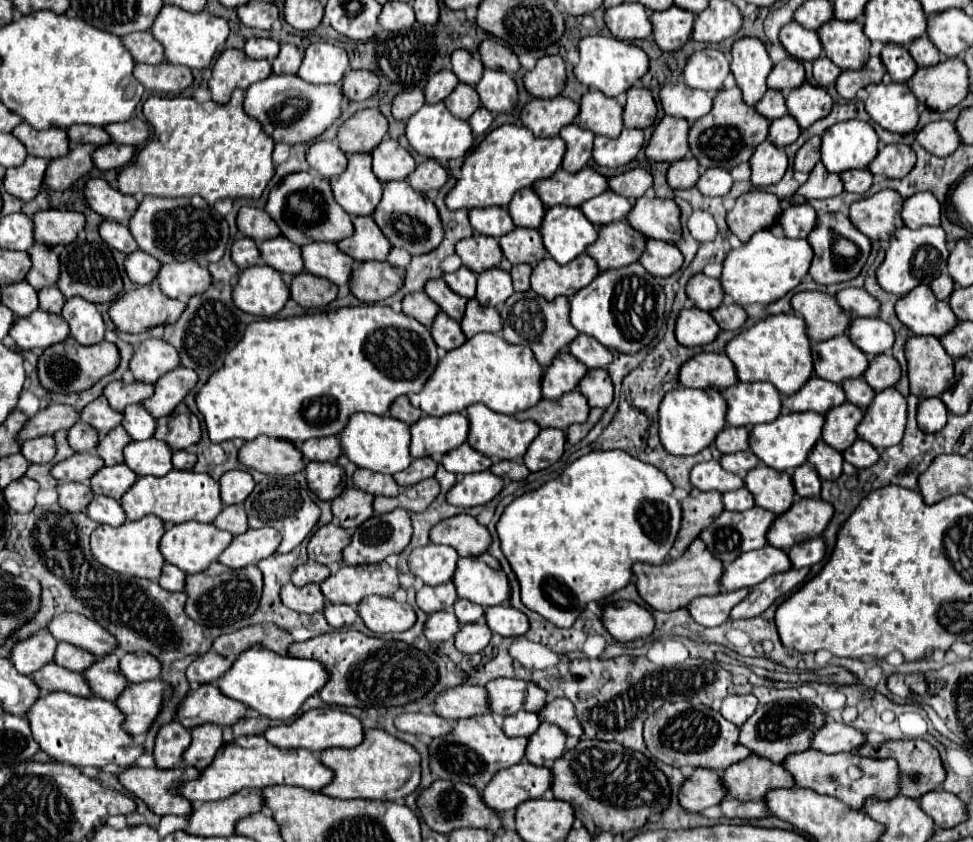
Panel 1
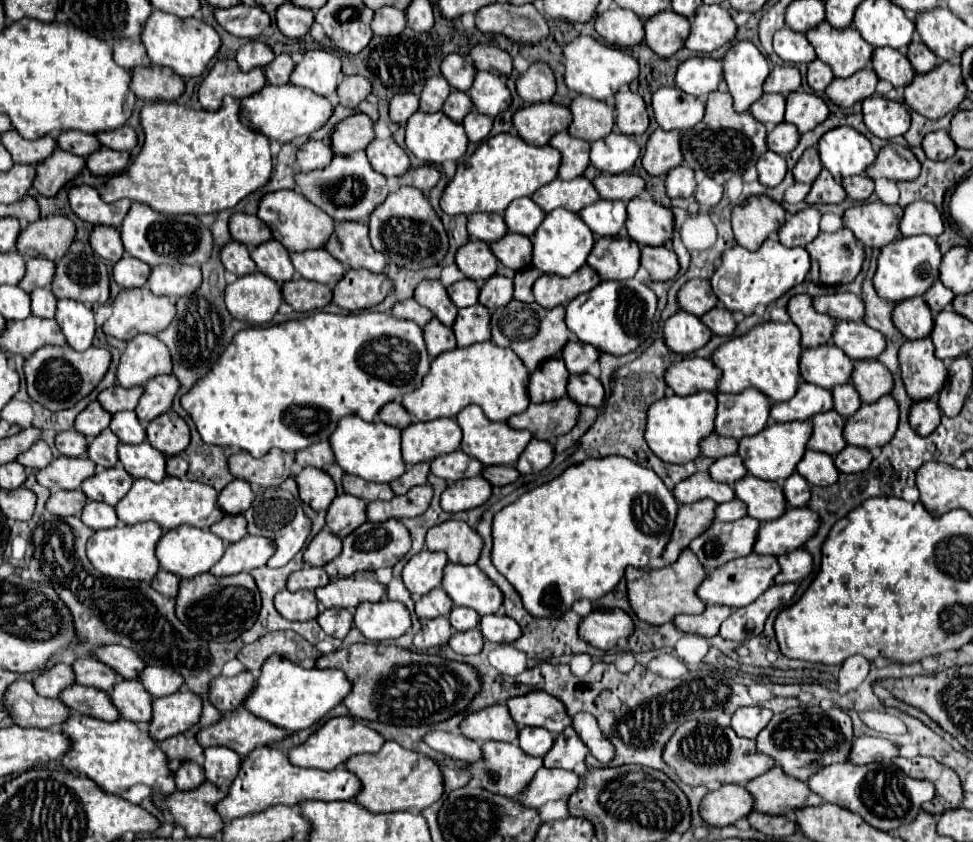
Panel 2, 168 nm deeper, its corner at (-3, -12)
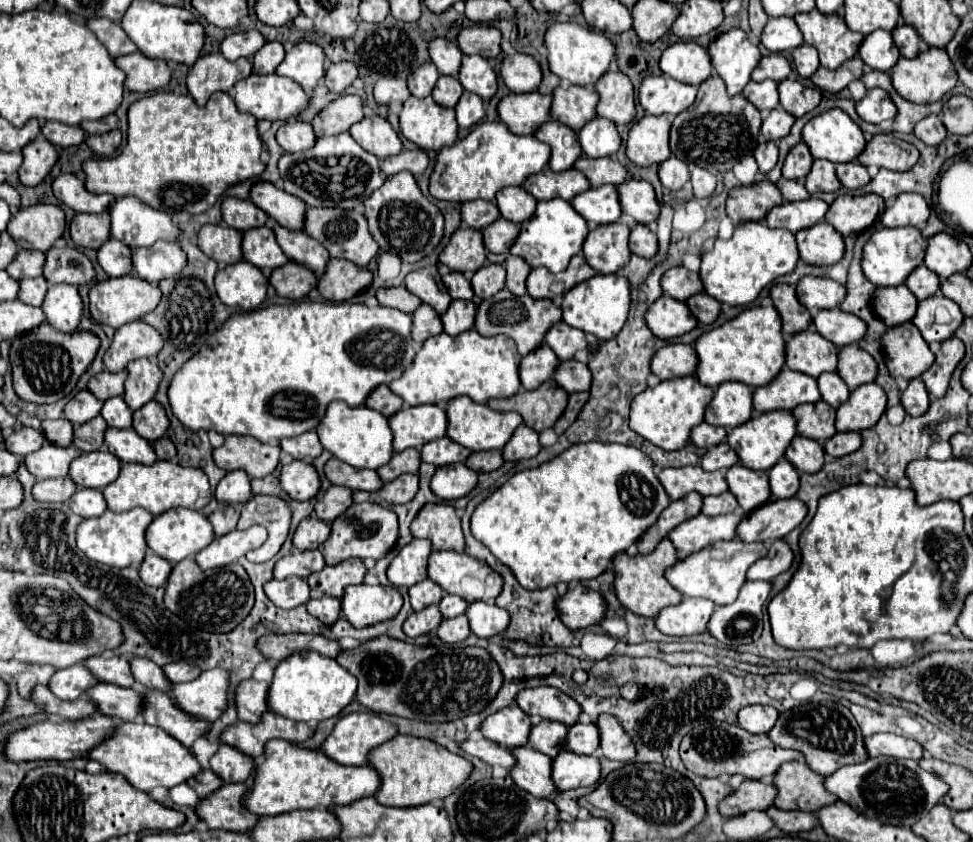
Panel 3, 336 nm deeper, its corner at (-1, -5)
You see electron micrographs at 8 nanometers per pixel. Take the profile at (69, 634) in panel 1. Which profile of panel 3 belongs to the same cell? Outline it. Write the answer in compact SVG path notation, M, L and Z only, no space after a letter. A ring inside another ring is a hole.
M130 657L130 669L132 669L134 679L142 687L146 687L146 689L162 689L162 691L170 689L170 683L164 677L162 667L154 665L154 661L144 659L144 657Z

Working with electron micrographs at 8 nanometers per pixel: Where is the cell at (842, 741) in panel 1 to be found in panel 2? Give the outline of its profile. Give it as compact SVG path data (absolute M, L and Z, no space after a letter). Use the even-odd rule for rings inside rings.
M862 736L854 742L852 752L850 752L850 762L852 764L870 764L870 762L880 762L880 760L894 760L900 756L898 746L886 738L870 738Z

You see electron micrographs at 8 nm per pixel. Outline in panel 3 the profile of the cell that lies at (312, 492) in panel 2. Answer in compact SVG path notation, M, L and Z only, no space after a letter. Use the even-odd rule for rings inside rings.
M292 461L282 467L280 485L296 501L314 499L320 491L320 475L308 461Z

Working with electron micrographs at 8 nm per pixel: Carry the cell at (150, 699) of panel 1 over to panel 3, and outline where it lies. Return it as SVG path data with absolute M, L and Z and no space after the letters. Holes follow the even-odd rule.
M210 669L190 683L172 685L168 697L178 709L186 711L186 715L194 715L202 721L216 721L226 709L226 689L228 673L224 669Z

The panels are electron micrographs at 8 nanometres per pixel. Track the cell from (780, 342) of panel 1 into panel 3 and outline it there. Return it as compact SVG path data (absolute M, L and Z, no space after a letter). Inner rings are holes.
M752 307L724 325L704 333L694 349L698 353L696 377L702 385L718 387L726 381L740 381L752 387L764 387L774 381L786 363L786 341L782 337L782 319L774 307Z

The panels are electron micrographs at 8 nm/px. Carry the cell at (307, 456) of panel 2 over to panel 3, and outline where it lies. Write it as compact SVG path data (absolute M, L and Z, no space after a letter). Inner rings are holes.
M314 431L302 433L298 437L282 439L280 447L284 453L292 455L294 459L316 459L324 451L324 447L322 447L322 443Z

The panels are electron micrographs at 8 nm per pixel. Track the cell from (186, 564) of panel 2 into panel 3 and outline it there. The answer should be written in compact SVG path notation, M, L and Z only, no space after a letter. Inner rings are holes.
M180 507L180 509L170 509L170 511L154 517L154 521L150 523L150 529L146 531L146 541L148 541L148 547L158 557L162 557L174 565L184 559L192 559L204 547L208 547L214 541L214 531L204 515L200 515L198 511Z

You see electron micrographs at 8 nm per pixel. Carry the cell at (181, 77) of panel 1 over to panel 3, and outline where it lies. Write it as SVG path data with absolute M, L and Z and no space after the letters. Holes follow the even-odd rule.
M140 51L132 55L122 55L116 59L116 65L126 73L126 87L136 93L156 91L168 85L170 67L166 61L154 61Z

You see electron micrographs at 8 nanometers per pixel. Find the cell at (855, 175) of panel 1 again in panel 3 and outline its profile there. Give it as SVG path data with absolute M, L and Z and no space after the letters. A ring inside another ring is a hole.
M858 161L836 165L836 175L846 189L860 189L862 185L866 185L870 181L866 167L860 165Z

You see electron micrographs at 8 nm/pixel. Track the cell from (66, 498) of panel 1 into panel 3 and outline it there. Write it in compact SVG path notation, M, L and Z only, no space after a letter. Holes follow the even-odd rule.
M62 477L62 479L46 479L46 481L38 481L32 489L32 495L36 501L44 501L44 503L64 503L68 501L74 491L78 487L74 485L74 481L70 477Z

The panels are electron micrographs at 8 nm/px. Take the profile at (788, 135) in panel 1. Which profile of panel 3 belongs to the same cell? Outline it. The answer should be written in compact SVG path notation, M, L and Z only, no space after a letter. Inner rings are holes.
M774 109L762 121L762 135L766 137L766 141L778 143L782 137L786 137L786 133L790 133L792 125L794 125L794 117L790 113L786 113L784 109Z

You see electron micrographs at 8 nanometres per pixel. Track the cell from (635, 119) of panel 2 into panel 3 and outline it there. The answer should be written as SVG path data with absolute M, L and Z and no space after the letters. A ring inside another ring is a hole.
M608 71L598 83L596 89L600 93L598 115L610 119L614 125L628 125L636 117L636 103L634 103L634 87L630 79L616 71Z

